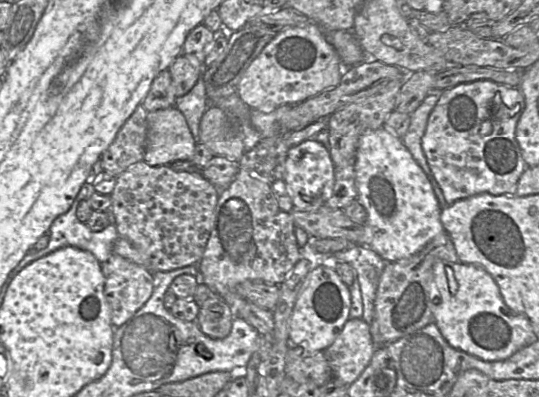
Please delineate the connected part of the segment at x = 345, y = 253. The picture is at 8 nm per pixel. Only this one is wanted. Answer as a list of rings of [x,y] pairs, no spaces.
[[[361,245],[328,254],[330,259],[346,262],[354,269],[362,295],[362,320],[370,325],[374,316],[374,301],[379,279],[386,262],[369,247]]]

